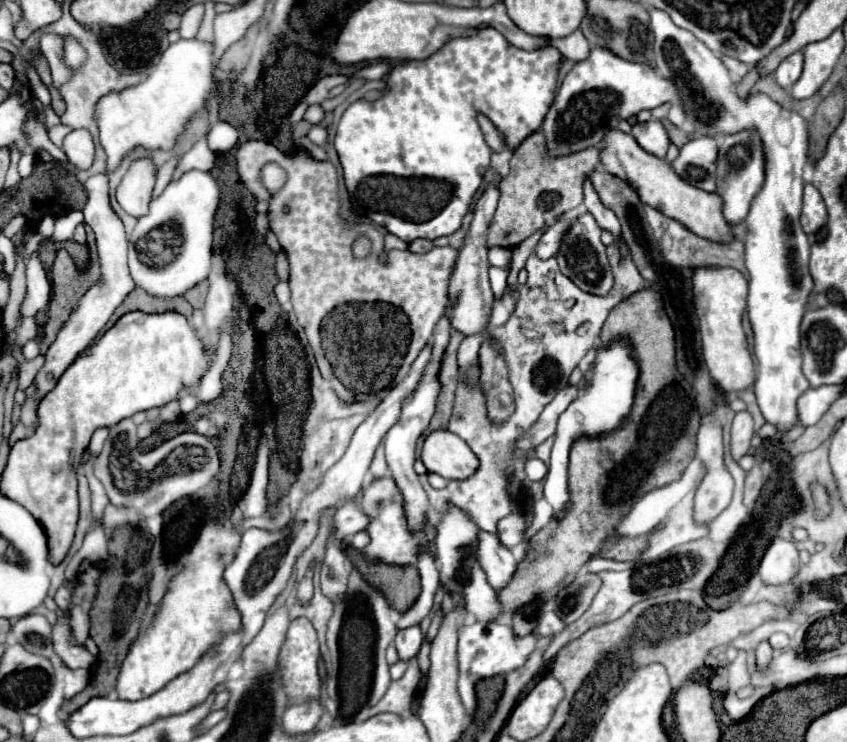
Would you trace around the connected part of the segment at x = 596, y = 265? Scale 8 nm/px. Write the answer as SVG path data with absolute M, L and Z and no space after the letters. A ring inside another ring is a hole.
M589 213L575 219L571 229L563 237L561 249L557 253L557 261L559 261L561 271L583 291L587 291L591 295L601 295L601 297L605 297L611 291L613 273L611 273L611 265L605 255L605 245L601 243L601 227Z

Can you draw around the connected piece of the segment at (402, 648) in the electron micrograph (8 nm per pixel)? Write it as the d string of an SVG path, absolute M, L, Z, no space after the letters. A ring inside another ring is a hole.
M413 625L413 627L397 631L395 647L397 647L401 659L405 659L405 661L413 659L417 655L417 651L419 651L421 643L423 643L423 633L421 633L419 625Z

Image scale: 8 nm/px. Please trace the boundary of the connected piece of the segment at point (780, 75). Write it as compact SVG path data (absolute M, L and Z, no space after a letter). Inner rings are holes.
M797 51L797 53L789 55L789 57L777 67L777 71L773 73L773 77L775 77L775 81L777 81L781 87L789 89L789 87L793 87L793 83L801 77L801 71L803 71L803 53Z

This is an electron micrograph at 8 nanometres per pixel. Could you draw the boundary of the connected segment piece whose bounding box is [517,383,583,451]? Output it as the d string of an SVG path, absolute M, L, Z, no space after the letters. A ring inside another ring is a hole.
M583 383L563 387L563 389L555 395L555 399L543 409L539 421L533 425L533 429L529 431L529 435L523 437L523 439L519 439L517 445L519 445L523 451L529 451L529 449L535 447L537 443L541 443L541 441L545 441L547 437L555 435L555 431L557 431L557 419L559 419L561 413L569 407L569 403L573 403L573 399L577 399L581 387L583 387Z

